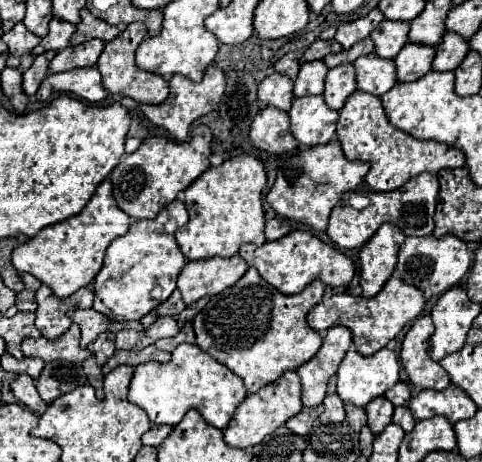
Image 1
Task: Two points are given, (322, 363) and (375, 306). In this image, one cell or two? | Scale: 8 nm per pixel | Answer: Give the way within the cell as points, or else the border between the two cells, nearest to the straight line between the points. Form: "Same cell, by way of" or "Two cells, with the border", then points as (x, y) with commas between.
Two cells, with the border (323, 335), (332, 327), (343, 325), (352, 332), (353, 348)

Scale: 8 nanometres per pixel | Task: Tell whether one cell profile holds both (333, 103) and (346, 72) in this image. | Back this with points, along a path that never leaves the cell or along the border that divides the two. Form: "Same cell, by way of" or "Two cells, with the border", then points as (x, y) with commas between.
Same cell, by way of (347, 88)

